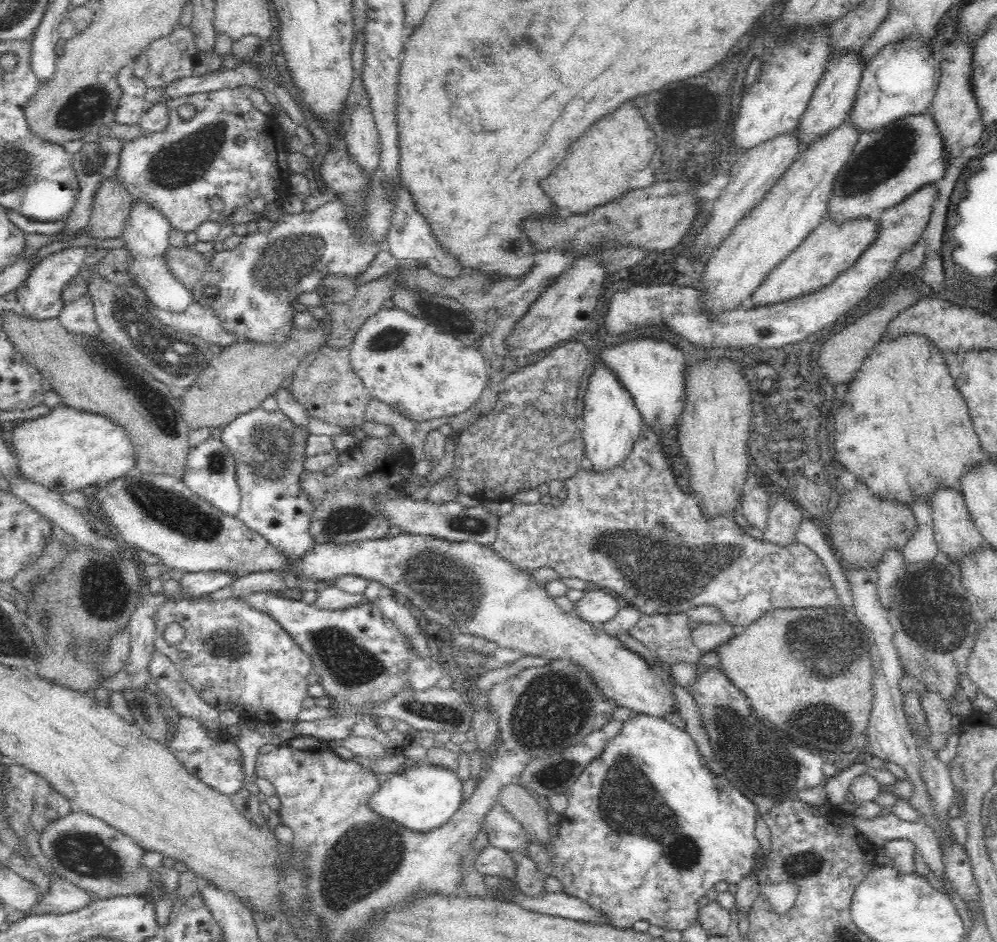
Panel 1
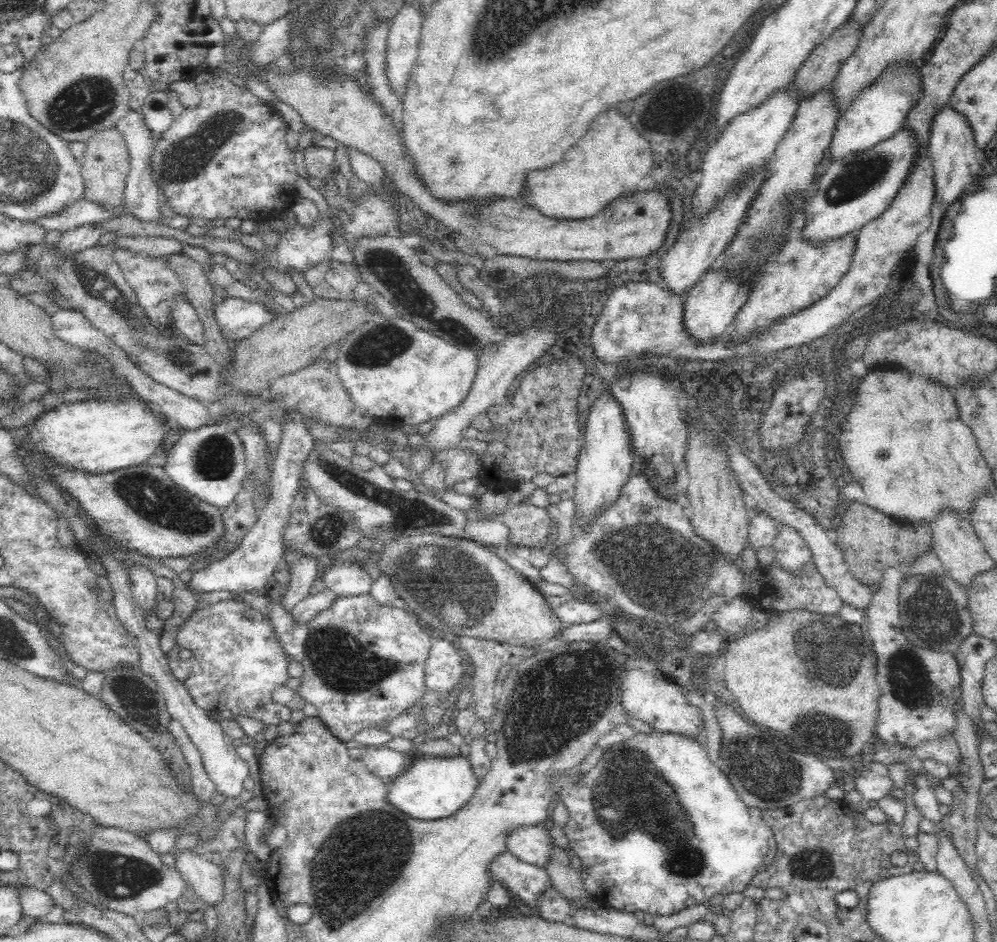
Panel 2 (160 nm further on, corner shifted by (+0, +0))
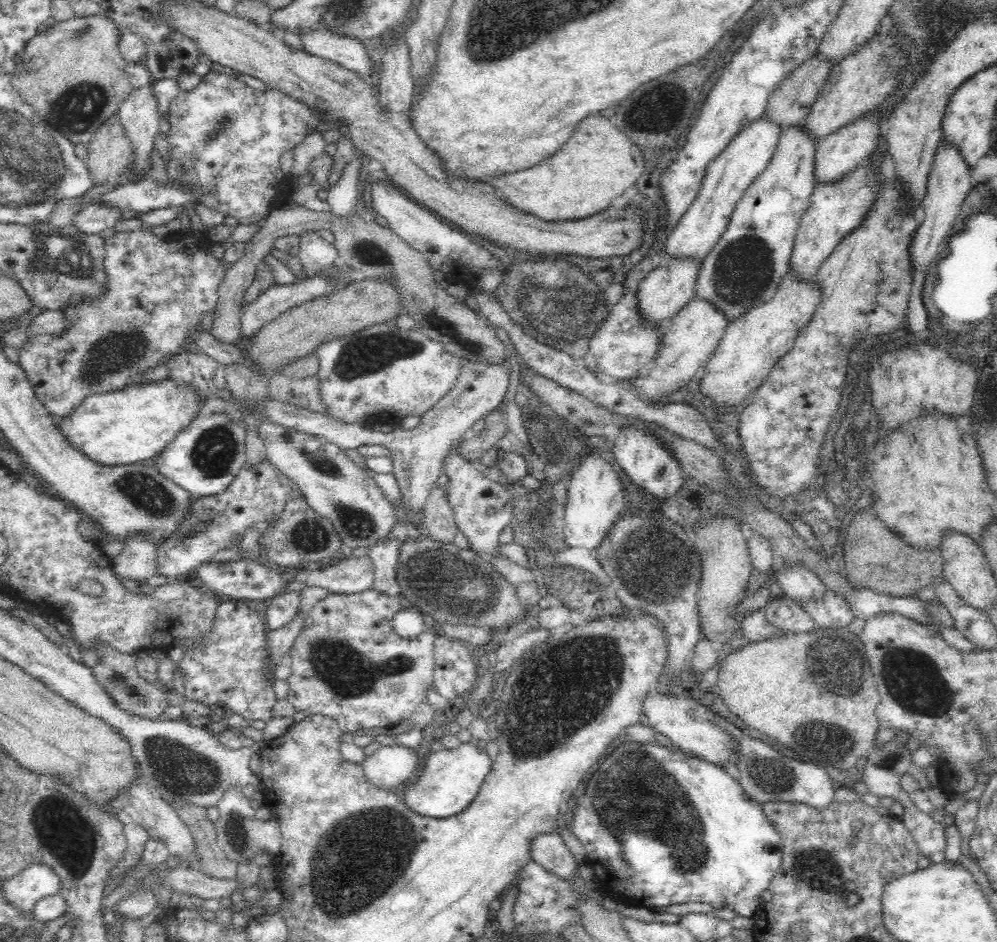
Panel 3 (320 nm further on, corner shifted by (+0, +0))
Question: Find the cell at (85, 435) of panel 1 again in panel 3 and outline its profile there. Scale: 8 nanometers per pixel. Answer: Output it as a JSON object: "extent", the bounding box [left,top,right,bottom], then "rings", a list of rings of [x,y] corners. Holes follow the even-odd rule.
{"extent":[56,378,206,467],"rings":[[[171,378],[160,382],[140,382],[122,390],[90,395],[67,417],[56,420],[61,434],[94,463],[109,467],[154,458],[184,428],[201,414],[206,401],[191,384],[178,384]]]}

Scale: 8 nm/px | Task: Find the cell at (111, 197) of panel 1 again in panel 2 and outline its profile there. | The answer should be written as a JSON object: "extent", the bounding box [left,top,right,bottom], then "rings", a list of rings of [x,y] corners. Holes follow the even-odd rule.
{"extent":[81,127,131,210],"rings":[[[115,127],[95,132],[86,142],[86,151],[81,164],[81,175],[84,179],[83,197],[101,204],[105,210],[118,210],[124,204],[125,184],[131,169],[131,158],[123,134]]]}

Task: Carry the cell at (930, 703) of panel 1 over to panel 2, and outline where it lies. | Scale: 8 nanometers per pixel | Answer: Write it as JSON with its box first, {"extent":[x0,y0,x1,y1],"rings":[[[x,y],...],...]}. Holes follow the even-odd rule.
{"extent":[914,735,961,776],"rings":[[[946,735],[945,737],[925,742],[919,747],[914,747],[914,756],[919,759],[932,759],[945,764],[952,776],[957,776],[961,763],[960,749],[955,737]]]}

